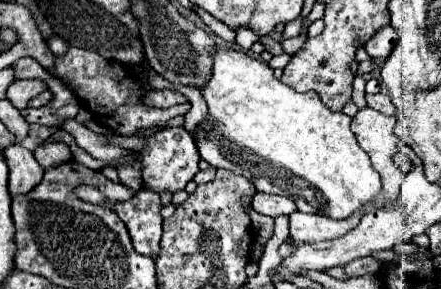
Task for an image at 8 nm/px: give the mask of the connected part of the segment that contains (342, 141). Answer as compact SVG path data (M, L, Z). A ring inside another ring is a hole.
M215 48L215 64L213 64L213 74L211 74L211 80L209 84L201 90L207 106L209 106L209 116L197 126L195 130L195 136L197 136L197 148L199 148L199 154L203 160L207 160L211 166L215 168L227 168L235 174L241 174L241 176L247 176L253 186L257 188L257 192L269 192L269 194L281 194L281 196L287 196L291 198L295 204L297 204L297 210L301 212L313 212L313 214L323 214L323 216L329 216L329 218L335 218L335 220L341 220L341 218L349 218L351 214L355 214L357 210L361 210L363 206L371 206L371 204L383 204L383 208L397 208L399 206L399 200L385 200L383 196L383 180L379 176L379 172L371 166L371 160L367 156L367 152L363 152L355 140L355 134L351 132L351 118L343 112L335 112L331 108L327 108L319 96L315 92L295 92L293 88L285 86L281 80L277 80L273 76L273 70L269 68L269 64L265 62L259 62L243 52L237 52L237 50L229 50L229 48Z

